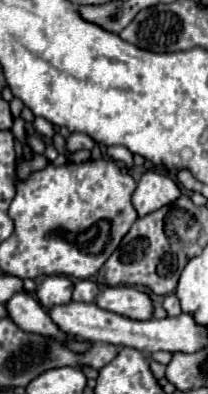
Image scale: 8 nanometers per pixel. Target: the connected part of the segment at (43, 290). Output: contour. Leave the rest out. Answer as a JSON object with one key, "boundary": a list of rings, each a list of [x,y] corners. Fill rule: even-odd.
{"boundary":[[[63,275],[45,277],[37,289],[39,303],[45,309],[61,305],[61,303],[71,303],[71,295],[73,295],[73,281],[65,279]]]}

